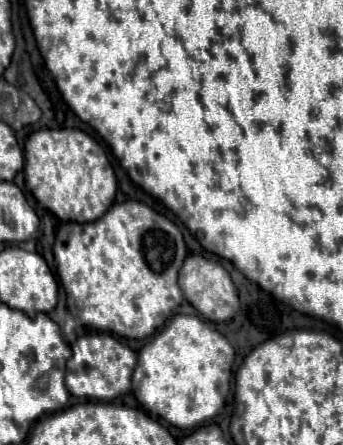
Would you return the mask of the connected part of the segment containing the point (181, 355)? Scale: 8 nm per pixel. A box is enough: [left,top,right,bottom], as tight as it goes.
[131,315,235,429]

